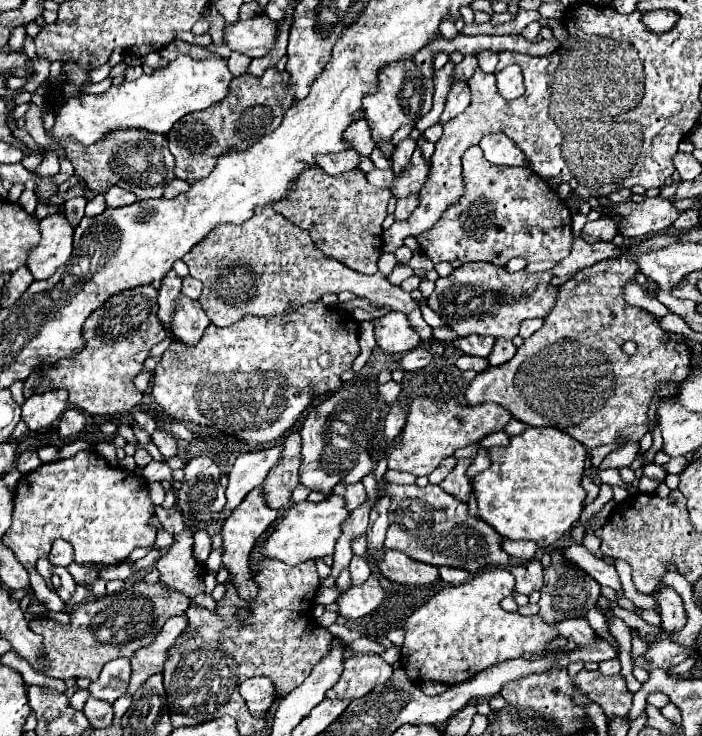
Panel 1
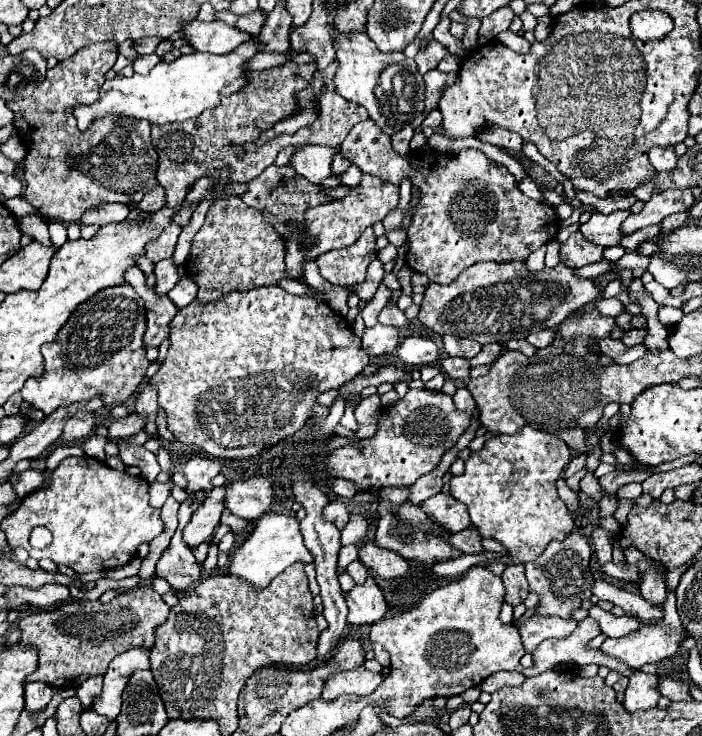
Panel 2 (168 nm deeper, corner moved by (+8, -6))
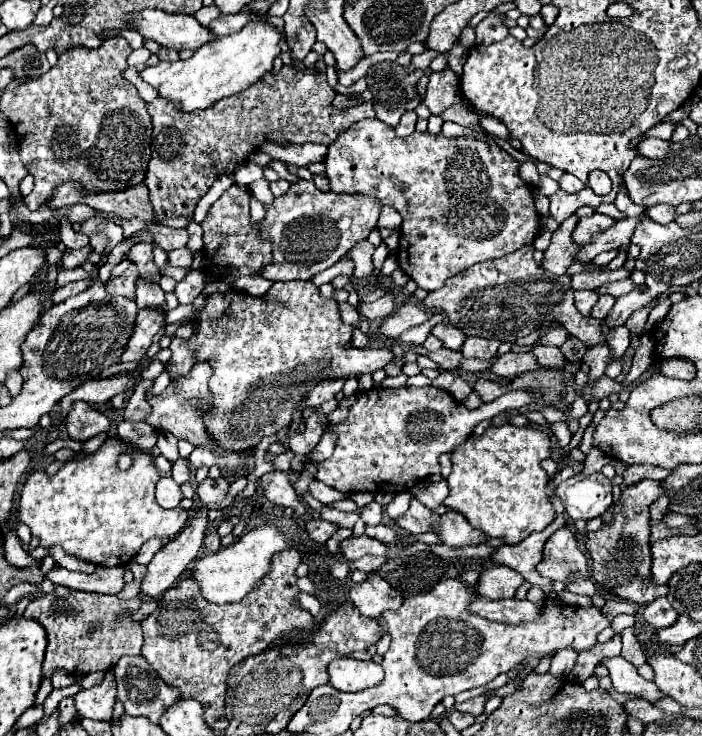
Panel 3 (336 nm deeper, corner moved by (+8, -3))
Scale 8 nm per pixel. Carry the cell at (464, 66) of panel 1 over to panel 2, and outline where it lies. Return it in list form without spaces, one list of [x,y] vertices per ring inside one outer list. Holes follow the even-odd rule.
[[[432,70],[428,74],[424,74],[424,80],[426,80],[426,108],[417,116],[412,122],[412,128],[416,129],[426,118],[426,114],[430,113],[430,110],[434,110],[438,106],[438,100],[440,100],[440,92],[444,88],[448,88],[450,84],[456,82],[456,72],[450,72],[450,74],[444,74],[440,70]]]

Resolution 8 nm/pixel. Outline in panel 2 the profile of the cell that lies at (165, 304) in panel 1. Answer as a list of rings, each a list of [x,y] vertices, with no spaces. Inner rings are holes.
[[[172,258],[170,260],[160,260],[156,264],[156,278],[158,278],[158,282],[156,282],[154,290],[160,292],[160,294],[170,292],[176,286],[176,282],[180,280],[180,274],[178,274],[178,268],[176,268]]]

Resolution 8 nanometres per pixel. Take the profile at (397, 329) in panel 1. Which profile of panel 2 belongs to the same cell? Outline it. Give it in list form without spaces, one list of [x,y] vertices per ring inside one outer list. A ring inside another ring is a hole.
[[[376,324],[372,328],[366,328],[362,334],[362,350],[370,356],[390,354],[398,348],[398,344],[400,344],[400,336],[394,326]]]

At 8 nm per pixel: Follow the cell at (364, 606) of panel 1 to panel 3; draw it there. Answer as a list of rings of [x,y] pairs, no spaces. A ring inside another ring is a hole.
[[[372,573],[366,581],[350,587],[348,597],[364,617],[378,617],[386,609],[398,609],[402,605],[400,593],[396,593],[378,573]]]

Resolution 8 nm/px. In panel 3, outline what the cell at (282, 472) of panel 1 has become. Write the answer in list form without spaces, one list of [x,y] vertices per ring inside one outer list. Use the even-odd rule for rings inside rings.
[[[206,477],[198,487],[196,487],[196,493],[198,493],[198,499],[204,503],[204,505],[220,505],[228,493],[230,493],[230,483],[222,477],[222,479],[210,479]]]

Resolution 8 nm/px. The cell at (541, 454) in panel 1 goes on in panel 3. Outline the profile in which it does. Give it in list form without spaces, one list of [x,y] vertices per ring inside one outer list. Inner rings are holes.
[[[516,425],[488,427],[480,439],[470,437],[454,449],[452,473],[446,479],[450,495],[444,505],[460,511],[484,535],[498,537],[506,545],[518,545],[530,533],[548,527],[556,517],[546,495],[550,477],[542,469],[542,461],[550,455],[550,437],[544,431]]]

